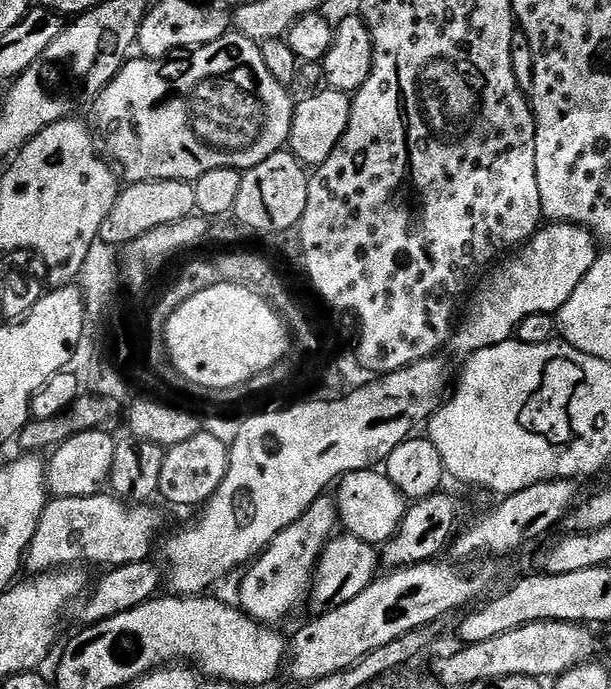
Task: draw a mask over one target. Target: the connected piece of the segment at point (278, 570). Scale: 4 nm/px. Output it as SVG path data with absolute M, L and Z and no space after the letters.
M328 494L322 495L313 502L310 510L306 510L306 514L302 514L302 518L298 518L298 522L286 526L286 530L282 530L282 534L278 534L278 538L270 541L268 547L251 561L250 567L243 573L245 574L244 581L240 584L239 607L261 624L280 626L287 616L292 616L299 610L303 600L305 603L309 599L312 577L316 574L316 563L319 562L320 555L324 553L324 547L328 545L333 536L337 535L337 532L338 511L335 499Z

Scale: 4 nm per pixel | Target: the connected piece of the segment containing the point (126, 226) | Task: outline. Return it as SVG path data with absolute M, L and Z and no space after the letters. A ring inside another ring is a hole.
M154 180L132 184L121 191L115 212L104 224L102 236L113 246L124 246L155 228L185 220L195 212L194 187L189 181Z

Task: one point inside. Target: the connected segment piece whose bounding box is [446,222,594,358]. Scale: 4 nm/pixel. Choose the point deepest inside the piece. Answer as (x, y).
(539, 281)

